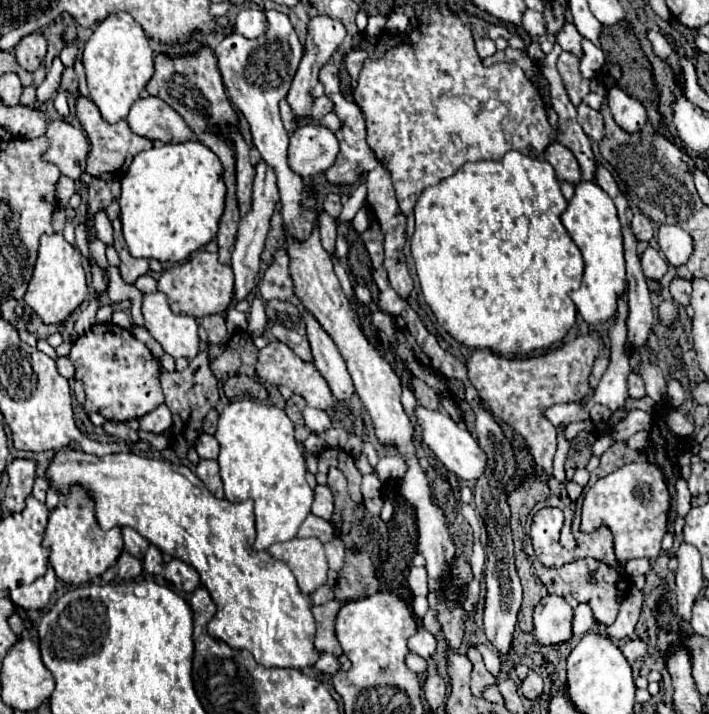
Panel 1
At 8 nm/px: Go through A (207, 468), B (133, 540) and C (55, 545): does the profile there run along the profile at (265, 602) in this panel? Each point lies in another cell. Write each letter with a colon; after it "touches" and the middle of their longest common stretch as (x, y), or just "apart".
A: touches (206, 486)
B: touches (138, 532)
C: touches (94, 504)

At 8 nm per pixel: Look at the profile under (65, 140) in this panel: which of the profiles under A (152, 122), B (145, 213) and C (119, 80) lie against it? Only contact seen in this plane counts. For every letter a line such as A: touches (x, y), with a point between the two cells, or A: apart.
A: apart
B: apart
C: apart

